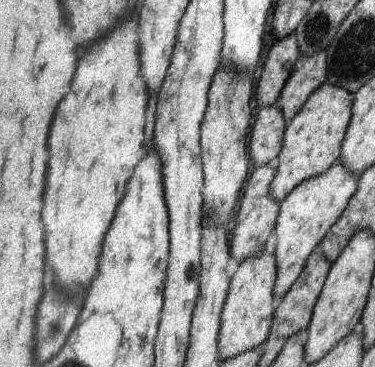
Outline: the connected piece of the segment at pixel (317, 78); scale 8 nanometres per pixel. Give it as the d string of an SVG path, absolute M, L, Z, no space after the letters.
M326 51L312 56L299 56L292 66L290 76L280 90L276 106L287 122L298 112L308 96L326 82Z

